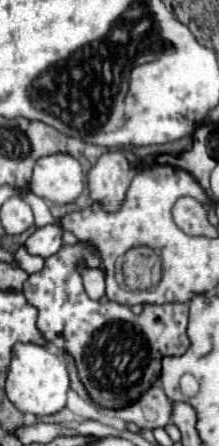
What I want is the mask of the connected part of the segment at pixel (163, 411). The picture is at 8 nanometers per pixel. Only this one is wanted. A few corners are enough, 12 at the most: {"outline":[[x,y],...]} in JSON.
{"outline":[[154,384],[134,406],[104,410],[140,428],[164,428],[172,400]]}

